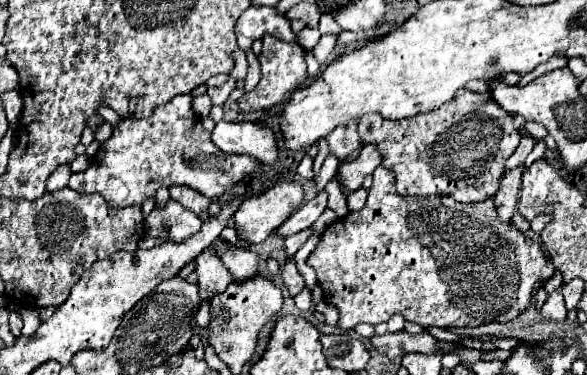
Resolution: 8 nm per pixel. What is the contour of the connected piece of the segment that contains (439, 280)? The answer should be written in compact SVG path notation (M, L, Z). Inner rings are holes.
M383 166L377 167L373 173L373 183L365 208L361 208L359 212L349 212L345 218L339 218L337 222L327 226L327 230L319 236L319 244L309 254L307 264L317 272L317 282L323 288L325 302L337 306L339 316L341 316L339 328L343 328L343 330L353 330L359 322L367 322L367 324L387 322L393 314L401 314L405 320L417 322L423 328L429 328L429 326L463 328L463 326L483 326L489 322L507 324L507 322L515 320L525 308L529 308L533 304L535 290L541 288L555 274L555 268L549 264L547 254L543 252L541 244L537 240L525 238L525 234L519 232L519 228L513 222L503 224L495 212L493 200L485 200L479 204L461 204L461 202L453 200L451 196L413 196L413 200L411 200L411 198L397 194L395 174Z

